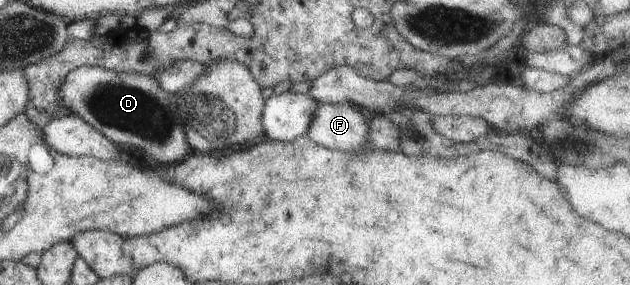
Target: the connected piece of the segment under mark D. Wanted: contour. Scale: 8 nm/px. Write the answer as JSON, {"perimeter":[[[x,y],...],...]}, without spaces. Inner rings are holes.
{"perimeter":[[[79,66],[65,76],[58,97],[74,115],[81,116],[113,143],[137,145],[159,163],[179,161],[189,149],[177,111],[180,96],[167,93],[153,76]]]}

